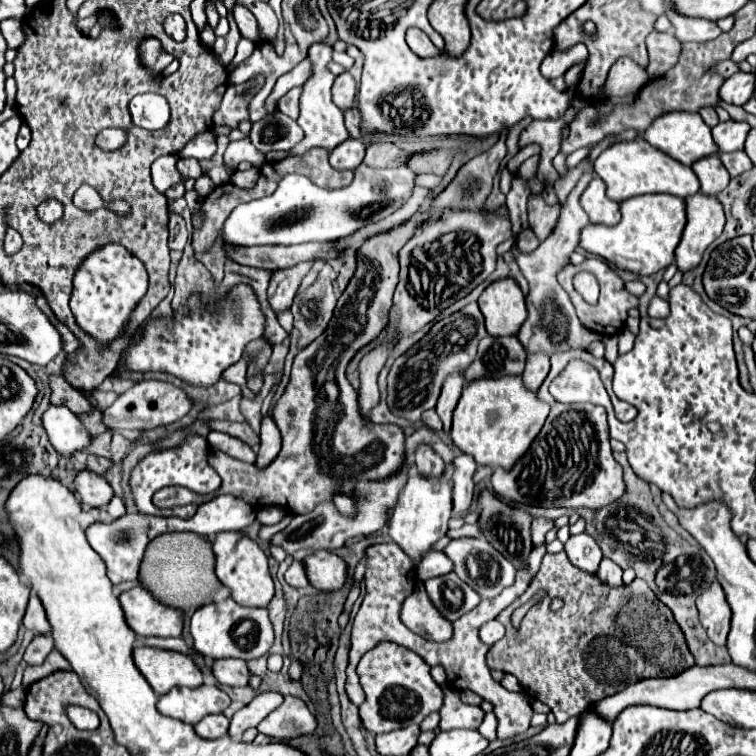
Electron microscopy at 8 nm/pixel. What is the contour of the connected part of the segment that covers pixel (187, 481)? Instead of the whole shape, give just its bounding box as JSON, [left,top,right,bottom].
[132,436,220,516]

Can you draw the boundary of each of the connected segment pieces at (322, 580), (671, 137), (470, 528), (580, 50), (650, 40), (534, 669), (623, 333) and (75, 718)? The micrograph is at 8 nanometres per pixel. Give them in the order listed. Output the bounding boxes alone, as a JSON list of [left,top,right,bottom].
[[302,550,346,590],[642,110,718,166],[446,524,480,539],[540,44,586,74],[646,32,682,78],[486,552,694,722],[618,330,634,354],[68,706,100,730]]

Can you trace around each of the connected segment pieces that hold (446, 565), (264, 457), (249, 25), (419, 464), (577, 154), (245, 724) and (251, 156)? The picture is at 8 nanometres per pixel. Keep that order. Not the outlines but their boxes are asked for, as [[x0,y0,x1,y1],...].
[[416,552,452,580],[256,416,280,466],[234,4,258,42],[414,444,444,476],[567,146,593,169],[228,692,282,740],[224,138,266,170]]

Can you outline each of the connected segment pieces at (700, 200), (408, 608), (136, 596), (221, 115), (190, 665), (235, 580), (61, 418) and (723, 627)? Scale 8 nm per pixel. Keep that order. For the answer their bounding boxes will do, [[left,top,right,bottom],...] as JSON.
[[676,194,724,272],[402,582,452,642],[118,588,184,636],[214,76,264,128],[132,646,202,694],[214,532,274,606],[42,406,92,458],[696,580,732,646]]

